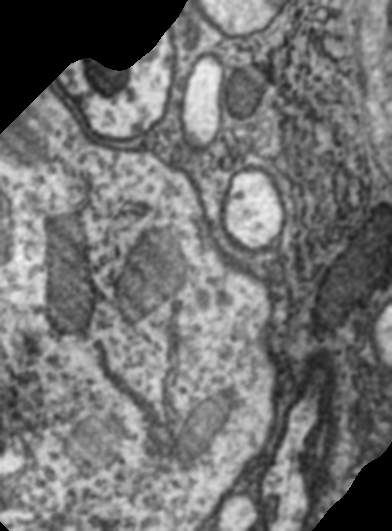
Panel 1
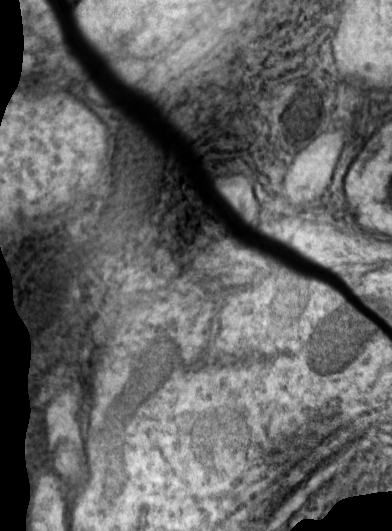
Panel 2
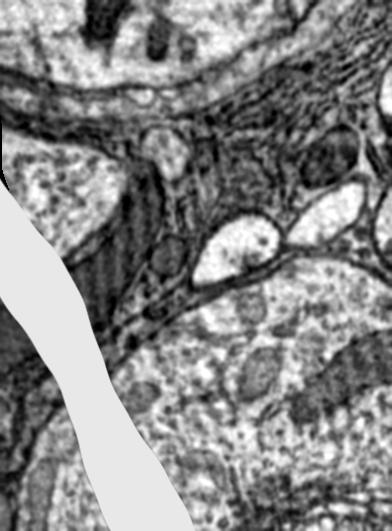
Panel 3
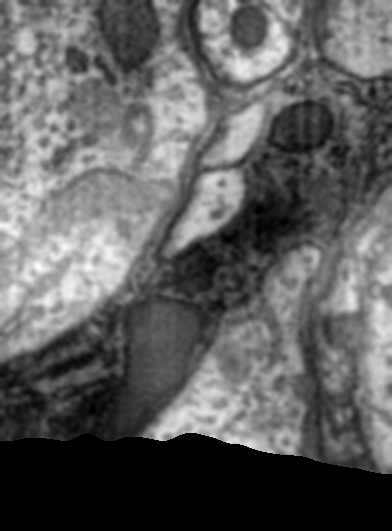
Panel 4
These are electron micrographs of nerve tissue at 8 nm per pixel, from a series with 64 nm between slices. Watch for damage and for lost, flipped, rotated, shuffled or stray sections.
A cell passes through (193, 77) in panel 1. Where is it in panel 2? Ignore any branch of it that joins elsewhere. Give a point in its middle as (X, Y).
(310, 171)

